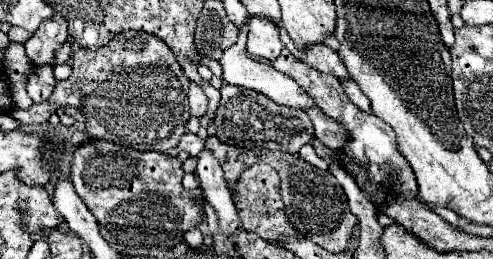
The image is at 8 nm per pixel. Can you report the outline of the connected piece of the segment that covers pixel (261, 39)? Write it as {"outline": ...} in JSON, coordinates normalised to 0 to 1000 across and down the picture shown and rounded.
{"outline":[[[515,62],[503,93],[503,208],[519,232],[560,232],[572,193],[576,170],[564,147],[564,100],[535,62]]]}

